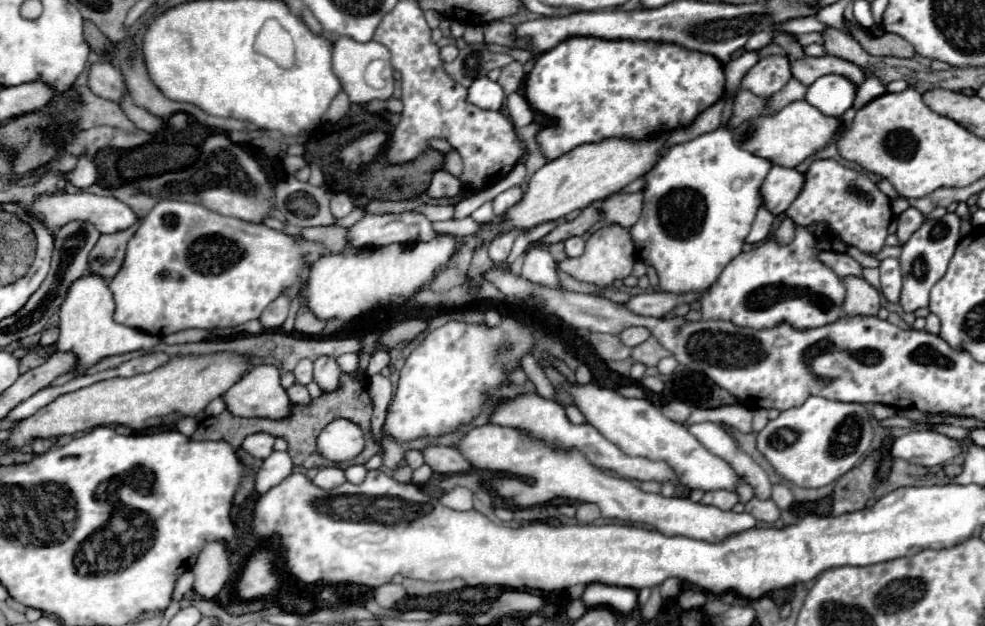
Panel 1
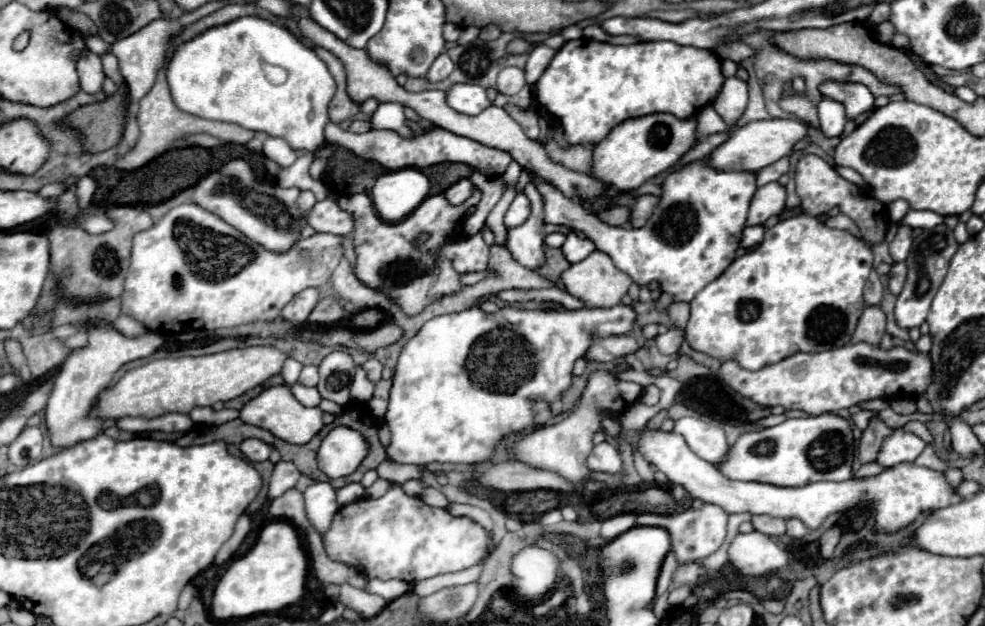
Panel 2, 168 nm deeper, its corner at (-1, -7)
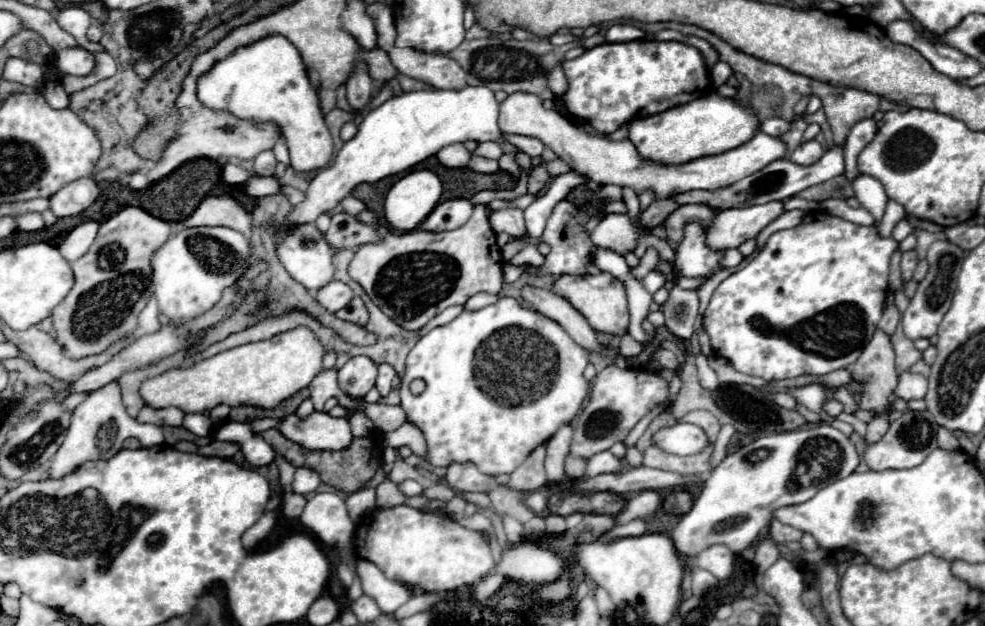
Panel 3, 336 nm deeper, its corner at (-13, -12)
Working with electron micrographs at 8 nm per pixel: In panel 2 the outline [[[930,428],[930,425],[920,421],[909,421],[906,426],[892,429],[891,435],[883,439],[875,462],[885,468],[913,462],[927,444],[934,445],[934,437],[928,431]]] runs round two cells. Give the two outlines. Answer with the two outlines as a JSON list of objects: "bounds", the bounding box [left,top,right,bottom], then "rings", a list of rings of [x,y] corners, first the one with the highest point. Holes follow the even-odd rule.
[{"bounds":[906,421,934,445],"rings":[[[909,421],[906,427],[909,431],[913,431],[915,435],[918,435],[920,439],[923,439],[926,444],[934,445],[934,437],[932,437],[932,433],[928,431],[928,429],[931,428],[930,425],[924,425],[924,423],[920,421]]]},{"bounds":[875,426,926,468],"rings":[[[906,426],[896,427],[891,430],[891,435],[883,439],[875,462],[885,468],[913,462],[926,447],[925,441]]]}]

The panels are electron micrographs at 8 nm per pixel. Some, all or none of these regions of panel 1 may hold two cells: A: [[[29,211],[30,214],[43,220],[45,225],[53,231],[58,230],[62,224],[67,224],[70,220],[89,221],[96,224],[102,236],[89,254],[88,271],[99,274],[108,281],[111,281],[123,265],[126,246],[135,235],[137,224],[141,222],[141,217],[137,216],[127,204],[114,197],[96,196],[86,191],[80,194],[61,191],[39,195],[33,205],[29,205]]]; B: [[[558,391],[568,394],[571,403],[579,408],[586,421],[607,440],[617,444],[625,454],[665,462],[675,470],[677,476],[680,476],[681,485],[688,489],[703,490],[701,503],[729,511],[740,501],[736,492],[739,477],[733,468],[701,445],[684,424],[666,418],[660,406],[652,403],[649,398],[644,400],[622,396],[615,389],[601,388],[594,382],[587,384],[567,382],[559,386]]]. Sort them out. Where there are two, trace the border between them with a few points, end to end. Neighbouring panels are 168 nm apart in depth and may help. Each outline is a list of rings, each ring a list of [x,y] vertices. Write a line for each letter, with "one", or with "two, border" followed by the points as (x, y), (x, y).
A: two, border (135, 226), (113, 233), (101, 234)
B: two, border (735, 491), (720, 488), (704, 492)

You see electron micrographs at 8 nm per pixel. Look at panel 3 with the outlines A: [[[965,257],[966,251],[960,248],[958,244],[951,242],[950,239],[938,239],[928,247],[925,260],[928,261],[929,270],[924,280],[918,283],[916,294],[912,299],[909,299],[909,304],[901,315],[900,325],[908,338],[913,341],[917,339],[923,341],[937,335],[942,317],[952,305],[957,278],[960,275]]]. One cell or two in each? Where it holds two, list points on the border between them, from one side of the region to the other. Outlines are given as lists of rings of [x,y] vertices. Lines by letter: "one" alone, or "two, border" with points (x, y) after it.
A: one

